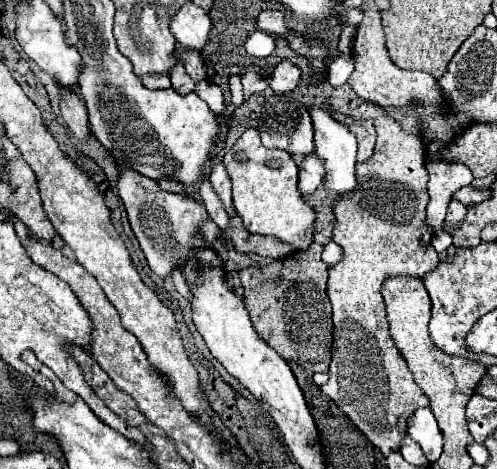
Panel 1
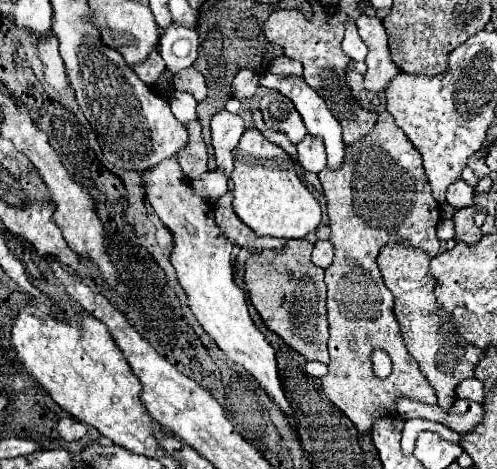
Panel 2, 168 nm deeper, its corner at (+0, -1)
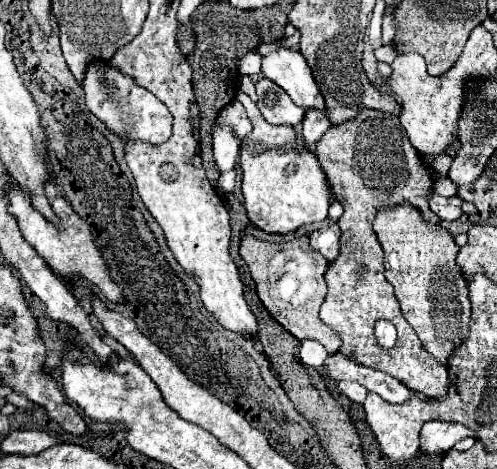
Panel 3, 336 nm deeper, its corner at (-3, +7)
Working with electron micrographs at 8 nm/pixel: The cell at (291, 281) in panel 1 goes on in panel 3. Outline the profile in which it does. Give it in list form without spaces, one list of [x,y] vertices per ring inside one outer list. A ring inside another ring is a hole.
[[[249,234],[241,238],[239,246],[241,258],[247,262],[251,278],[257,286],[257,296],[269,314],[297,340],[313,338],[319,340],[329,354],[339,350],[339,334],[319,318],[319,308],[327,296],[327,284],[323,280],[323,272],[327,270],[327,260],[309,246],[309,236],[299,236],[287,242],[265,242],[257,240]]]

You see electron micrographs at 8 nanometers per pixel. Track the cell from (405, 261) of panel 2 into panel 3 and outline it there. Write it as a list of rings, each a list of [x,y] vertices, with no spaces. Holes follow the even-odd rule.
[[[409,202],[379,210],[373,220],[373,230],[385,252],[385,278],[395,288],[405,320],[417,332],[423,348],[441,364],[447,364],[447,356],[467,338],[471,316],[467,282],[455,264],[459,246],[447,228],[427,224],[421,212]]]

